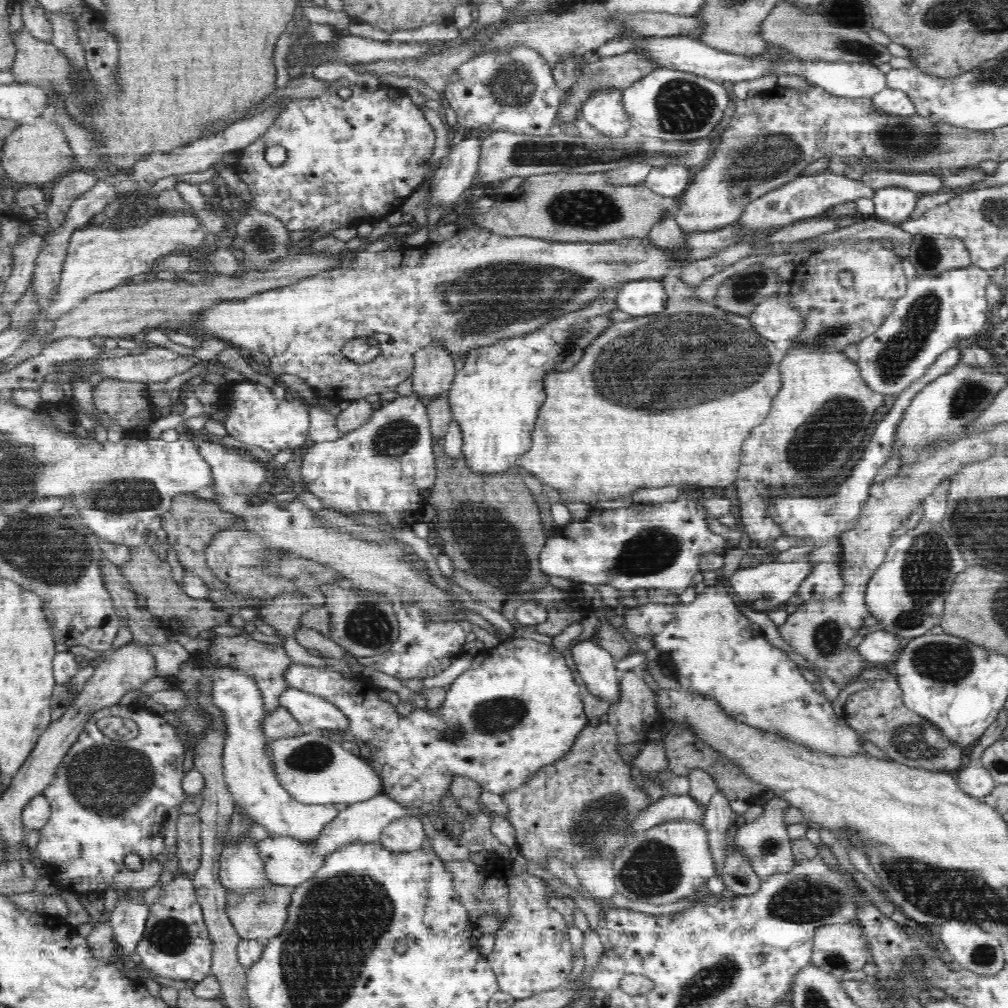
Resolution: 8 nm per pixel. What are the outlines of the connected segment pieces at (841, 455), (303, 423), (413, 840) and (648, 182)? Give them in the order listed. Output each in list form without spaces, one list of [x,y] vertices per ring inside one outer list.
[[[791,346],[780,361],[781,387],[774,398],[770,413],[762,424],[756,426],[742,445],[741,466],[736,479],[739,510],[737,518],[741,532],[752,539],[753,545],[783,536],[782,528],[769,516],[769,502],[778,495],[816,494],[816,484],[832,478],[838,468],[848,460],[852,450],[866,438],[868,426],[884,398],[862,380],[858,365],[850,361],[843,351],[810,350],[810,347]]]
[[[247,380],[234,383],[230,392],[232,394],[229,401],[231,411],[226,414],[223,424],[228,433],[227,439],[233,444],[243,447],[247,445],[260,446],[265,452],[276,456],[280,450],[286,450],[286,448],[296,449],[298,446],[304,445],[306,440],[309,440],[310,412],[301,403],[300,396],[294,401],[277,400],[268,387],[259,384],[259,382]]]
[[[406,816],[390,822],[382,831],[379,842],[390,852],[408,852],[421,848],[424,838],[420,819]]]
[[[682,165],[653,167],[644,183],[650,190],[658,194],[681,197],[690,184],[688,170],[688,167]]]

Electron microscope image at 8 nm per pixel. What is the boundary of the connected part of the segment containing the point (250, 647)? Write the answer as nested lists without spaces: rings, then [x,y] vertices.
[[[244,635],[233,637],[217,636],[216,638],[212,638],[210,643],[212,643],[212,646],[210,646],[206,652],[194,652],[194,655],[202,655],[202,657],[206,657],[210,663],[214,663],[214,665],[222,665],[232,667],[232,669],[246,671],[256,682],[260,693],[262,693],[264,709],[270,713],[276,710],[279,706],[281,692],[284,692],[284,689],[289,687],[286,679],[284,679],[284,671],[295,662],[286,655],[284,647],[274,643],[259,642],[256,641],[256,639],[253,640]]]

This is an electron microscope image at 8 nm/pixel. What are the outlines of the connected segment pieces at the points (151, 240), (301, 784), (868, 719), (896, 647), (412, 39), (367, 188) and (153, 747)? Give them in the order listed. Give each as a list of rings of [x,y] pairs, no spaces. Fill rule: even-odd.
[[[184,211],[183,214],[190,215],[160,214],[124,230],[102,228],[92,223],[76,229],[68,243],[58,290],[53,296],[55,299],[47,307],[39,310],[38,318],[56,322],[60,316],[68,314],[92,294],[120,286],[132,276],[148,272],[154,261],[160,260],[181,245],[202,248],[202,251],[213,249],[204,247],[206,230],[196,219],[197,216],[188,211]]]
[[[309,729],[298,738],[275,739],[272,742],[272,762],[281,787],[302,804],[344,804],[361,803],[372,799],[383,790],[380,773],[368,760],[358,758],[344,750],[340,742],[334,742],[334,735],[323,730]]]
[[[894,676],[871,681],[870,688],[852,693],[847,698],[843,717],[848,726],[857,729],[865,740],[878,746],[890,759],[910,768],[925,768],[953,774],[966,764],[966,750],[948,742],[940,734],[938,727],[934,727],[903,703],[903,692]]]
[[[878,630],[864,637],[857,647],[866,660],[886,663],[897,658],[905,642],[904,638]]]
[[[429,24],[414,30],[397,30],[389,34],[389,39],[397,43],[439,43],[459,39],[459,29],[453,24]]]
[[[338,79],[316,98],[288,103],[258,140],[239,150],[232,169],[248,185],[252,195],[250,205],[256,210],[278,217],[289,232],[313,230],[330,235],[342,226],[384,222],[386,215],[401,210],[404,201],[423,184],[429,172],[427,161],[432,156],[434,143],[434,129],[406,92],[387,86],[368,91],[348,79]],[[343,86],[353,91],[349,99],[340,99],[337,95]],[[270,146],[286,148],[286,160],[279,166],[266,161],[266,150]]]
[[[133,705],[129,707],[118,706],[118,708],[116,708],[116,716],[127,718],[137,723],[139,728],[138,736],[132,740],[114,741],[105,734],[102,734],[100,729],[97,728],[97,720],[102,718],[102,714],[104,714],[104,712],[96,712],[96,714],[94,713],[94,716],[89,718],[82,734],[78,736],[76,742],[74,742],[70,747],[70,750],[66,753],[66,756],[62,759],[50,786],[47,786],[42,792],[50,803],[51,815],[48,822],[44,825],[44,828],[39,830],[41,835],[36,850],[39,853],[41,860],[43,860],[46,865],[42,873],[50,879],[52,884],[59,886],[61,891],[70,891],[77,894],[77,896],[92,895],[95,897],[103,897],[109,890],[115,890],[122,895],[139,895],[146,889],[154,886],[156,882],[160,880],[160,876],[162,876],[162,865],[160,861],[154,859],[154,856],[165,855],[165,840],[164,837],[162,837],[161,832],[162,824],[164,824],[164,820],[168,818],[170,808],[174,808],[174,806],[178,806],[178,804],[182,804],[189,799],[189,797],[186,797],[186,793],[184,793],[182,786],[183,776],[185,775],[184,770],[182,769],[182,766],[184,766],[185,754],[184,743],[182,743],[182,739],[178,737],[176,729],[174,729],[174,727],[161,715],[157,715],[148,709],[138,710],[137,708],[134,708]],[[129,852],[136,852],[138,856],[143,859],[143,867],[139,871],[130,871],[127,869],[126,865],[124,865],[124,857]]]

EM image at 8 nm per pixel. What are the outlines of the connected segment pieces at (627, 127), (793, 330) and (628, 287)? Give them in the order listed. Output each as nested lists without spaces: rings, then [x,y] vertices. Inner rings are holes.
[[[602,90],[586,99],[580,118],[608,139],[622,138],[632,129],[622,104],[622,90]]]
[[[777,295],[762,300],[748,317],[760,336],[776,342],[794,340],[802,332],[803,318],[787,302],[787,295]]]
[[[640,279],[624,283],[618,291],[618,310],[632,316],[658,314],[669,303],[660,279]]]

